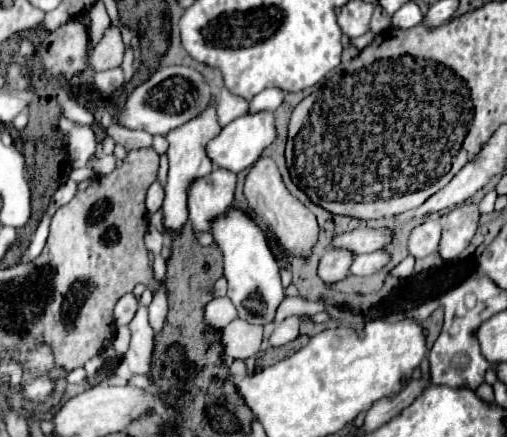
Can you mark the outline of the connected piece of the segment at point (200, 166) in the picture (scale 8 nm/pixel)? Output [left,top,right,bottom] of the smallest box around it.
[161,96,221,230]

